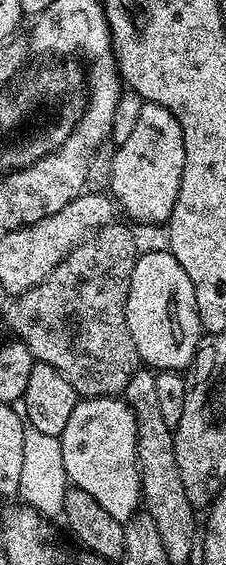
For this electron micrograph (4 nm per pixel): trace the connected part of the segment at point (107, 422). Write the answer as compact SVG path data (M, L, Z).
M121 397L82 398L61 437L64 472L71 487L88 492L112 520L126 523L140 510L142 477L138 471L138 422Z

